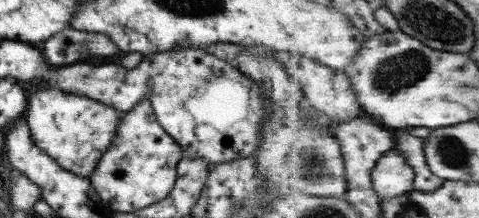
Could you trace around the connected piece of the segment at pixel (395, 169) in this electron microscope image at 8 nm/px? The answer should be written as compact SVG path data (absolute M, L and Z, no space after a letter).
M390 152L373 170L373 187L382 199L394 198L414 191L417 173L404 154Z

